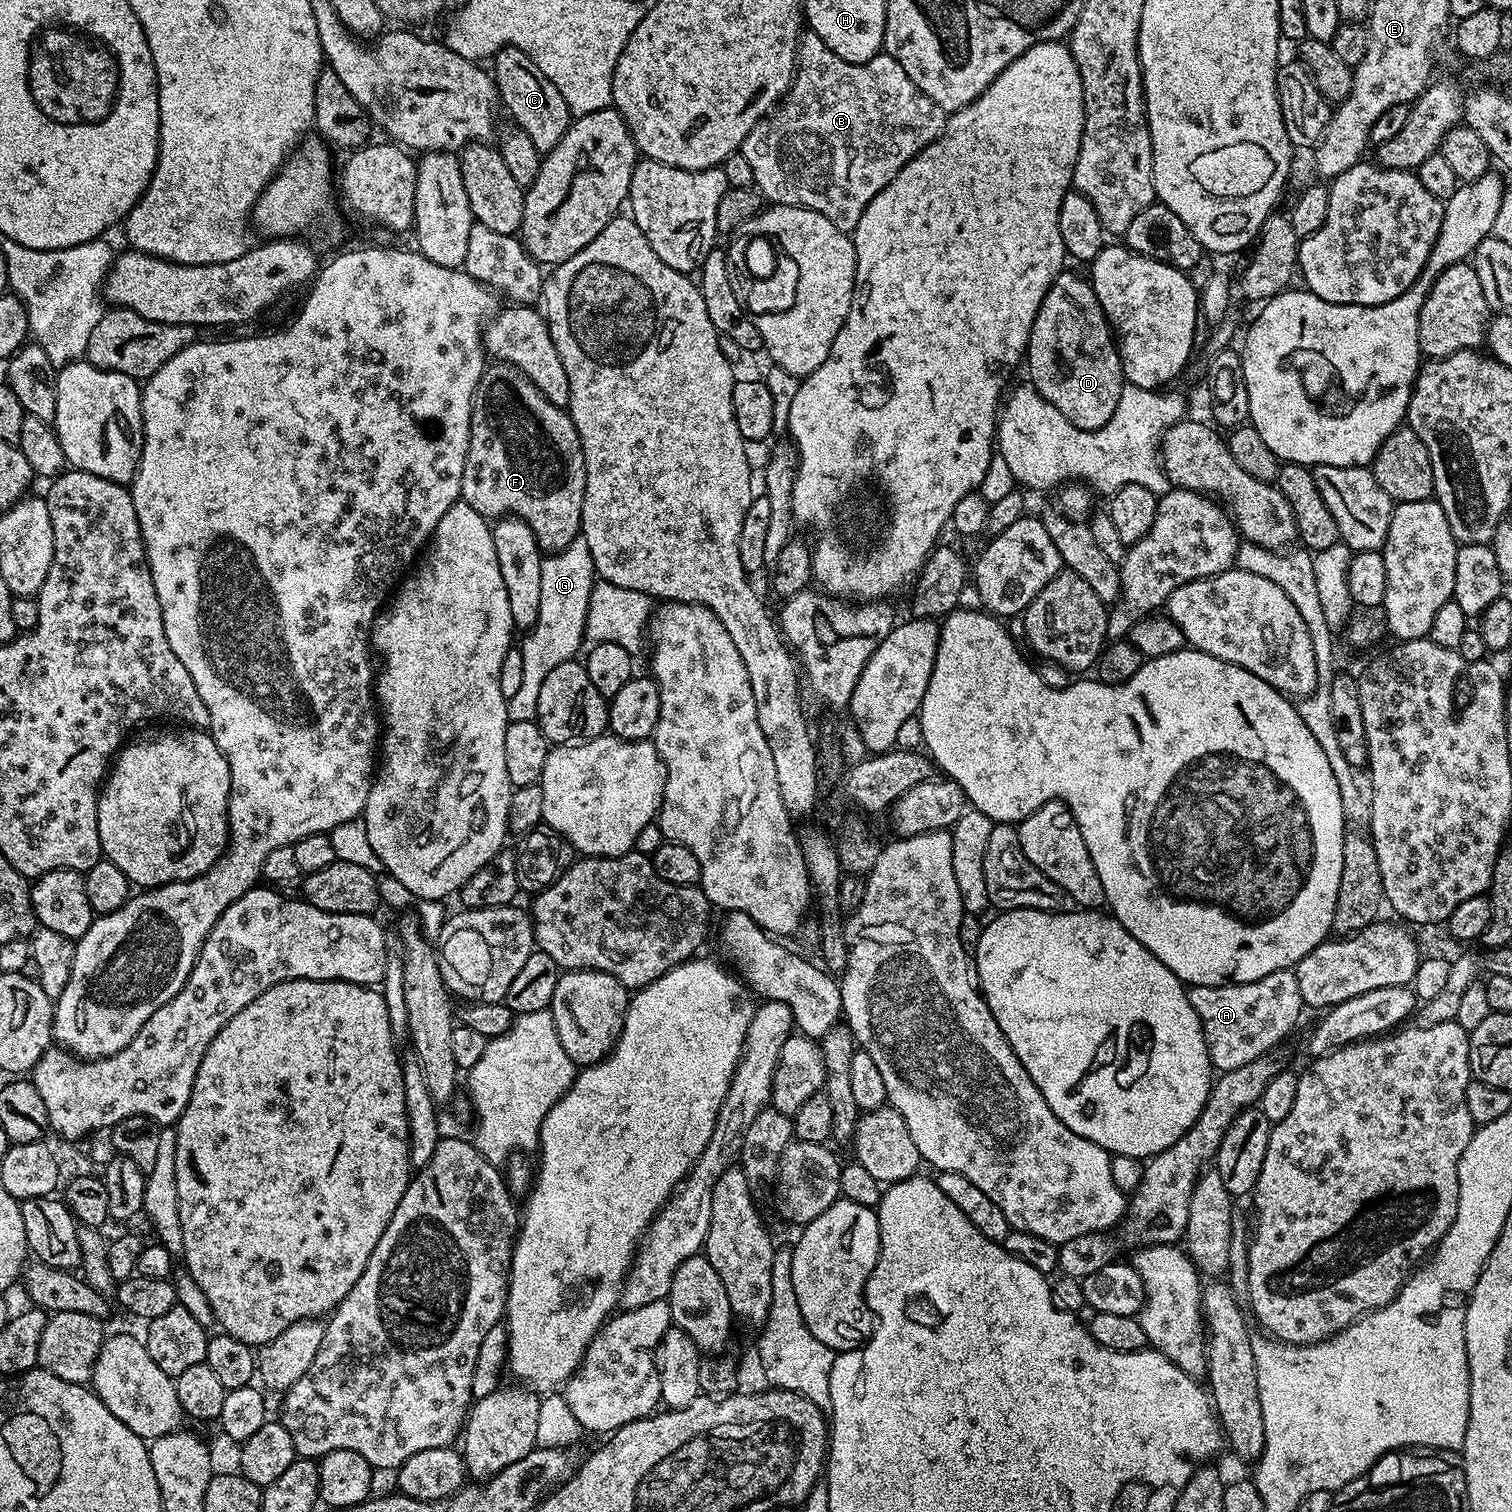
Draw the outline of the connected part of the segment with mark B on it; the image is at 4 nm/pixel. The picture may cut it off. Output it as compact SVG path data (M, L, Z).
M810 30L796 42L796 74L788 93L778 107L757 122L754 130L740 143L740 151L754 170L754 185L765 201L793 204L821 212L838 230L855 232L862 210L930 142L944 129L946 114L898 66L893 56L881 54L870 62L846 62Z

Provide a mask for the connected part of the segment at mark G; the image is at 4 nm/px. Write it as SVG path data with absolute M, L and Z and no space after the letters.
M583 536L574 538L561 552L544 556L542 562L542 599L538 605L538 620L534 626L523 633L524 641L518 644L522 654L522 683L514 698L508 701L509 721L526 722L536 719L538 710L538 693L542 682L550 675L554 666L562 662L577 659L576 651L580 643L585 643L587 604L590 602L592 587L598 577L590 546L586 546Z

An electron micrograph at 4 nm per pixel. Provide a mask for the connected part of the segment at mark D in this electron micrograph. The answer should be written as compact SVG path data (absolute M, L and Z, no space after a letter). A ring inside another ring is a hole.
M1065 270L1056 277L1050 286L1046 298L1042 298L1042 306L1038 306L1038 314L1032 323L1028 351L1026 353L1027 379L1038 390L1054 410L1066 414L1074 426L1082 430L1098 430L1110 422L1110 414L1118 407L1118 398L1122 398L1122 390L1126 383L1124 367L1120 361L1120 350L1114 333L1108 323L1102 306L1094 294L1091 283L1071 270Z

